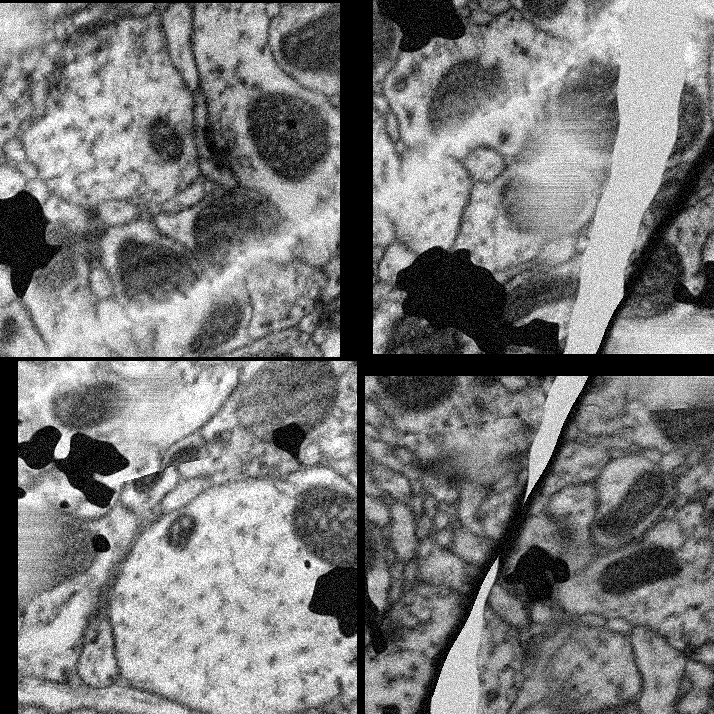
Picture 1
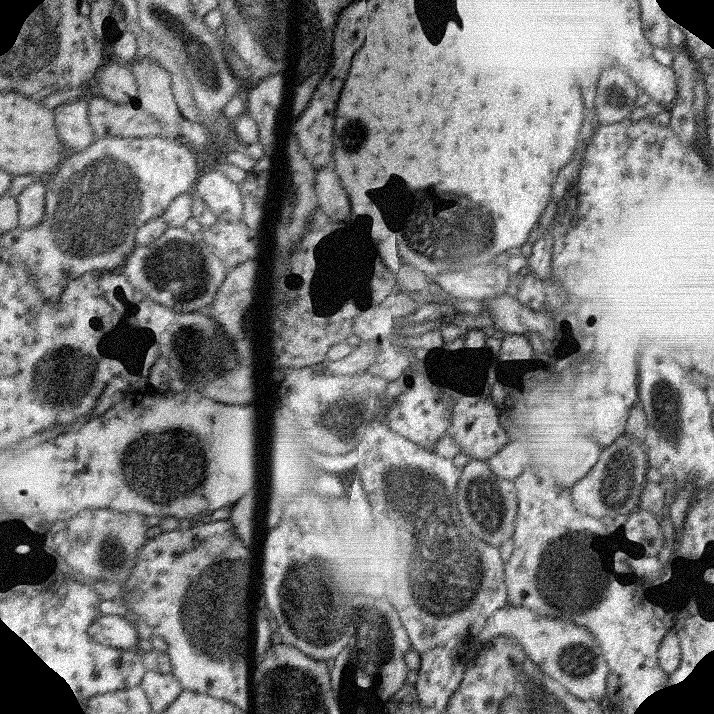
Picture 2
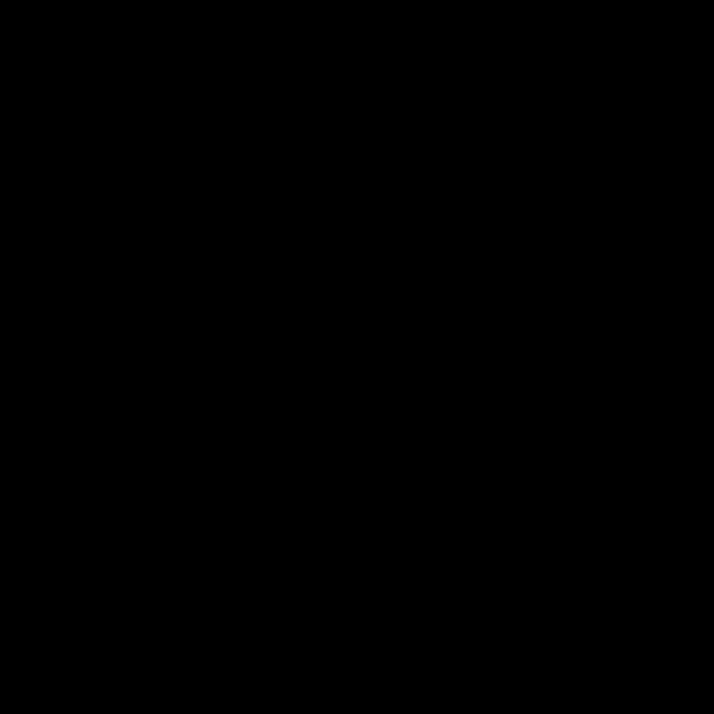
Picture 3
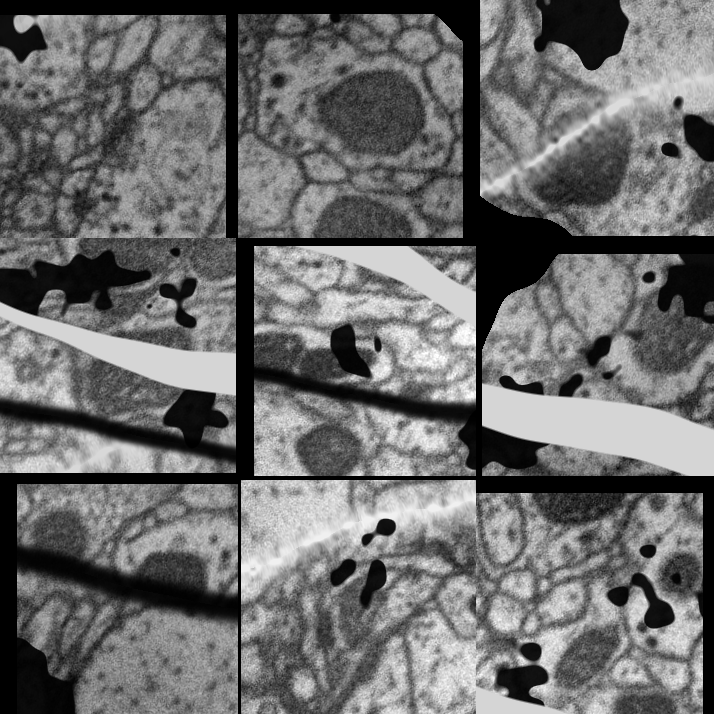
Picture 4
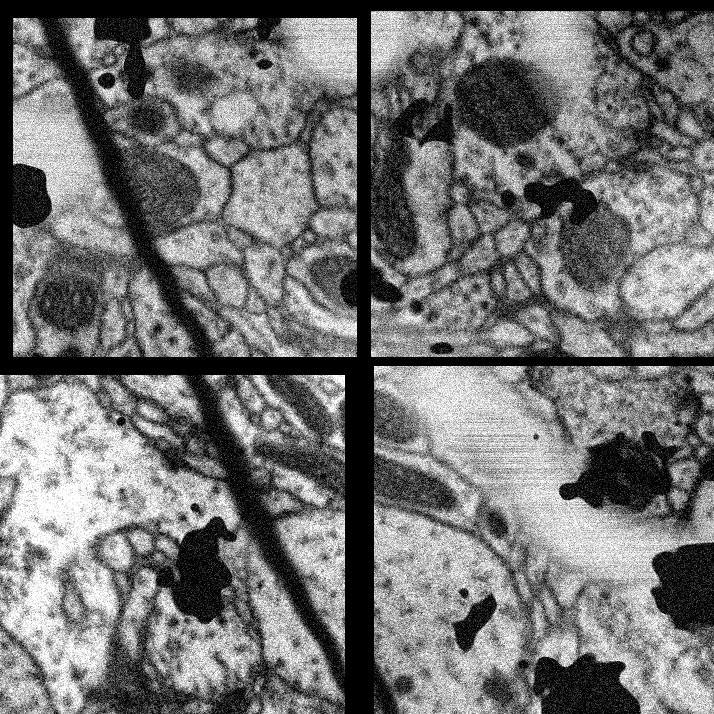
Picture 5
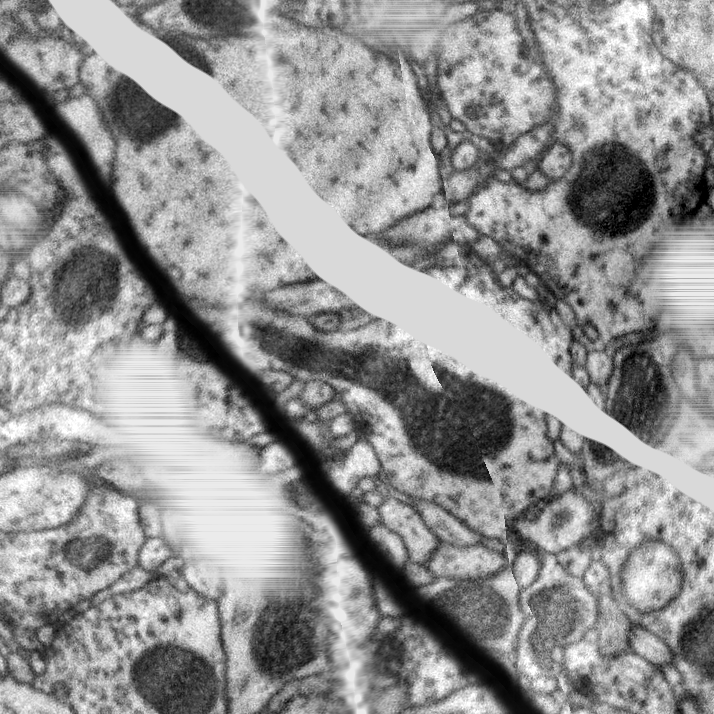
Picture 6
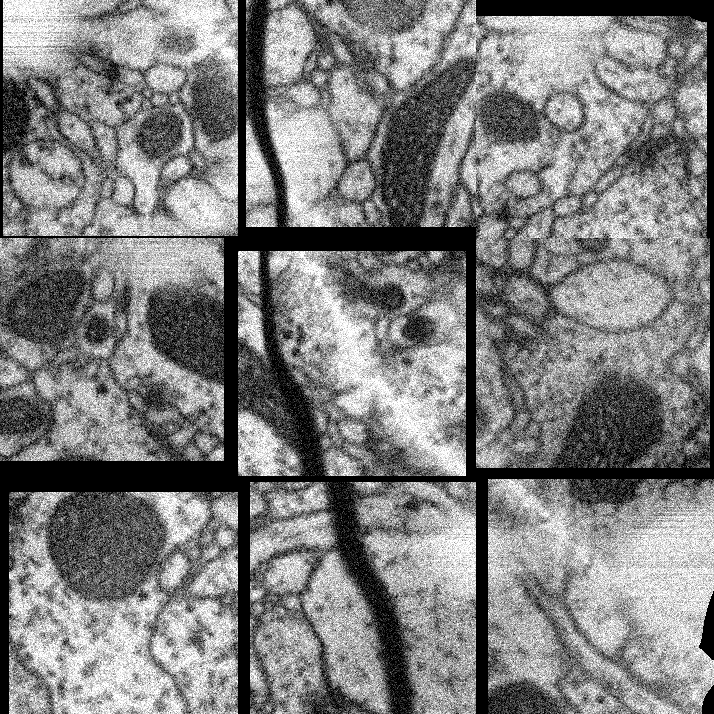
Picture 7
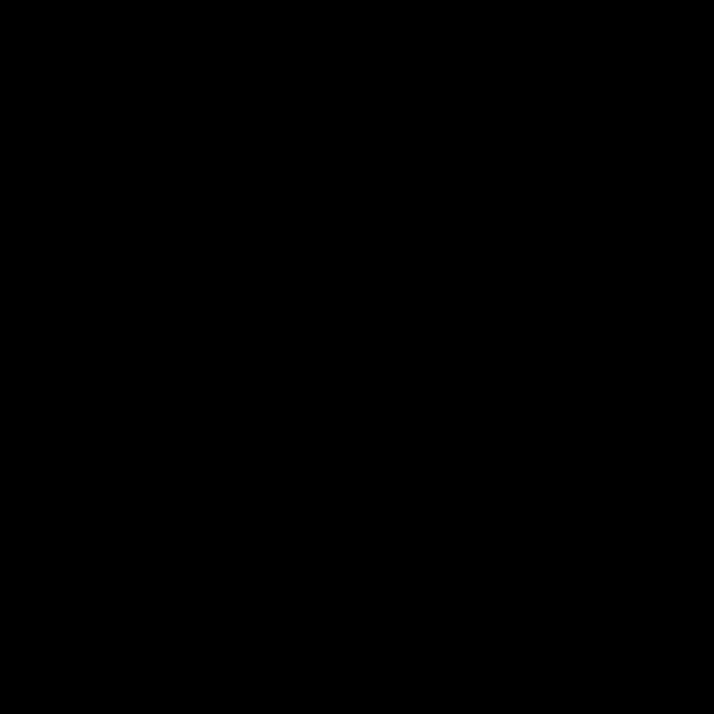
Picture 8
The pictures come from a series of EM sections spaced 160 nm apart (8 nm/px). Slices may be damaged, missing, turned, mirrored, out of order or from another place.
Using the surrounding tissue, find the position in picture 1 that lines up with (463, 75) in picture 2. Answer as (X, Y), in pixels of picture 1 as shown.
(225, 632)

